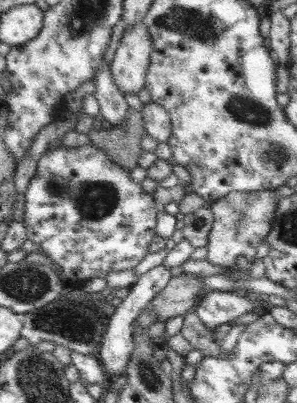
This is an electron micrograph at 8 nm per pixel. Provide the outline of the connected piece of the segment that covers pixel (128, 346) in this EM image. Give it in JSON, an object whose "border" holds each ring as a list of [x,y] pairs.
{"border":[[[163,265],[151,269],[145,275],[142,275],[137,281],[129,287],[129,295],[122,299],[122,302],[115,308],[111,308],[108,315],[107,331],[103,335],[100,347],[96,355],[103,363],[109,382],[112,383],[119,376],[123,376],[129,363],[129,356],[133,353],[133,331],[132,323],[136,321],[141,311],[149,306],[151,299],[157,297],[157,294],[167,285],[171,279],[170,270]]]}

